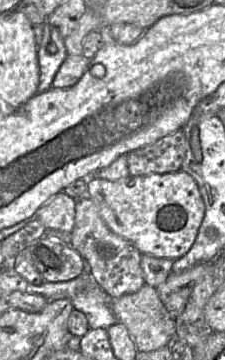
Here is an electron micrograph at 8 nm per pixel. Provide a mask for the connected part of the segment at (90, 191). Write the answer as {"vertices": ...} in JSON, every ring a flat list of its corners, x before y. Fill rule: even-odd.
{"vertices":[[186,172,127,176,106,180,90,176,86,195,94,200,108,228,132,243,143,256,177,260,191,248,203,221,205,205,197,183]]}

